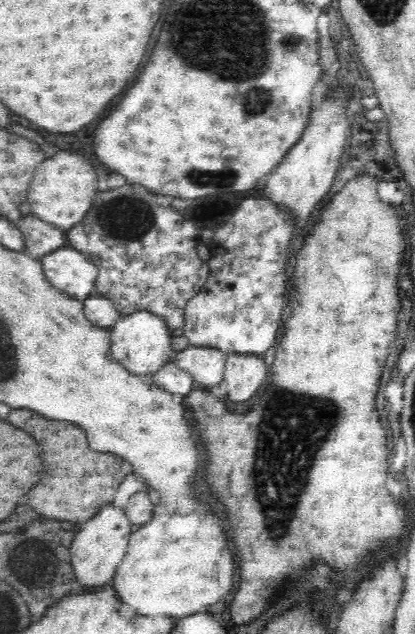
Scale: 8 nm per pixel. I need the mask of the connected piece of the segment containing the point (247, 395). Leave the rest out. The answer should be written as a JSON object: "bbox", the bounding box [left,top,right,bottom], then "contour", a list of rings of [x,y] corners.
{"bbox":[224,354,267,406],"contour":[[[229,354],[224,370],[227,391],[225,400],[235,406],[251,400],[263,386],[267,376],[267,368],[263,362],[265,360],[257,356]]]}

